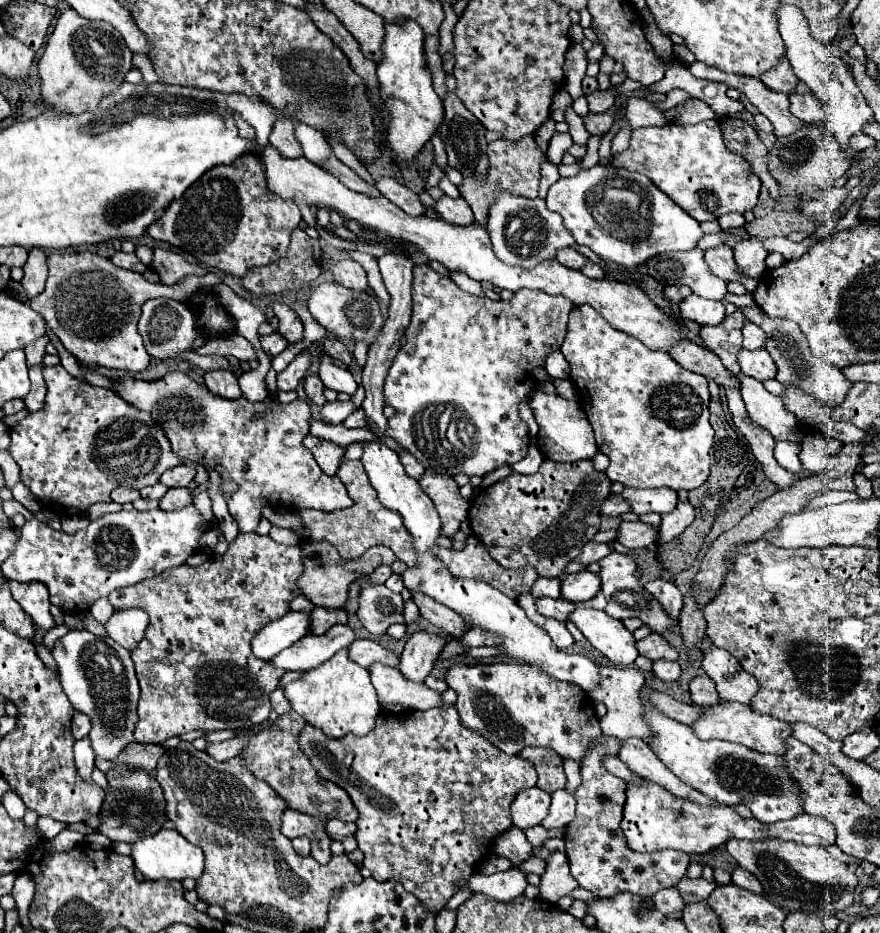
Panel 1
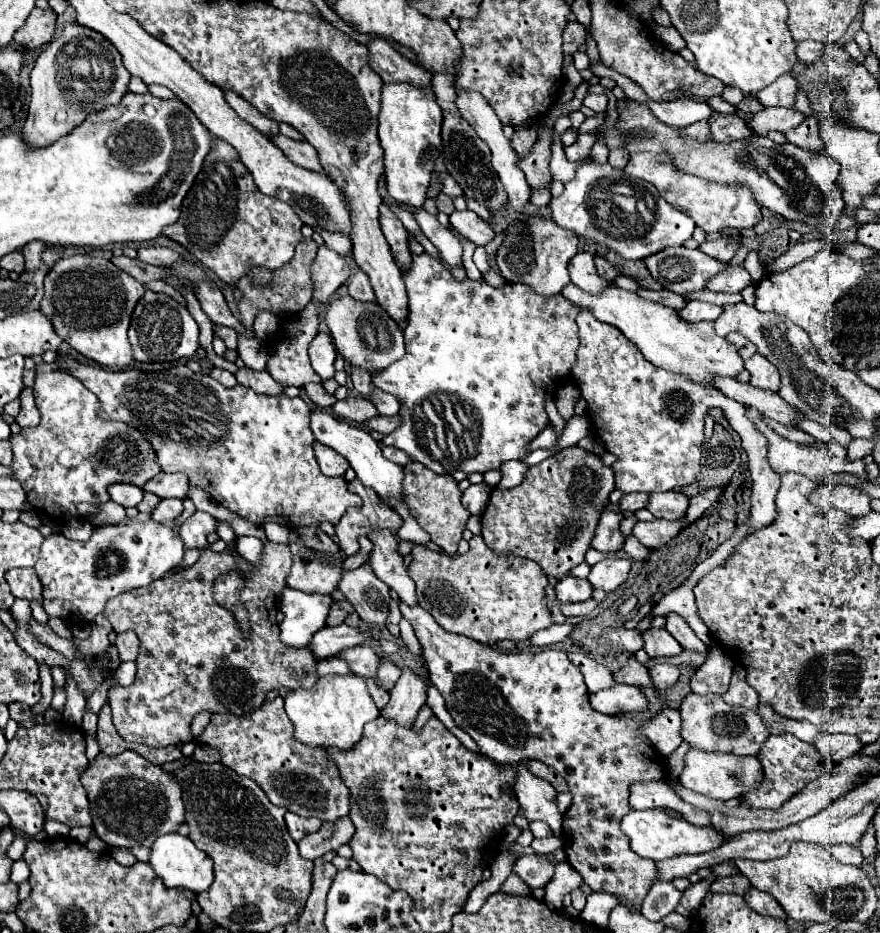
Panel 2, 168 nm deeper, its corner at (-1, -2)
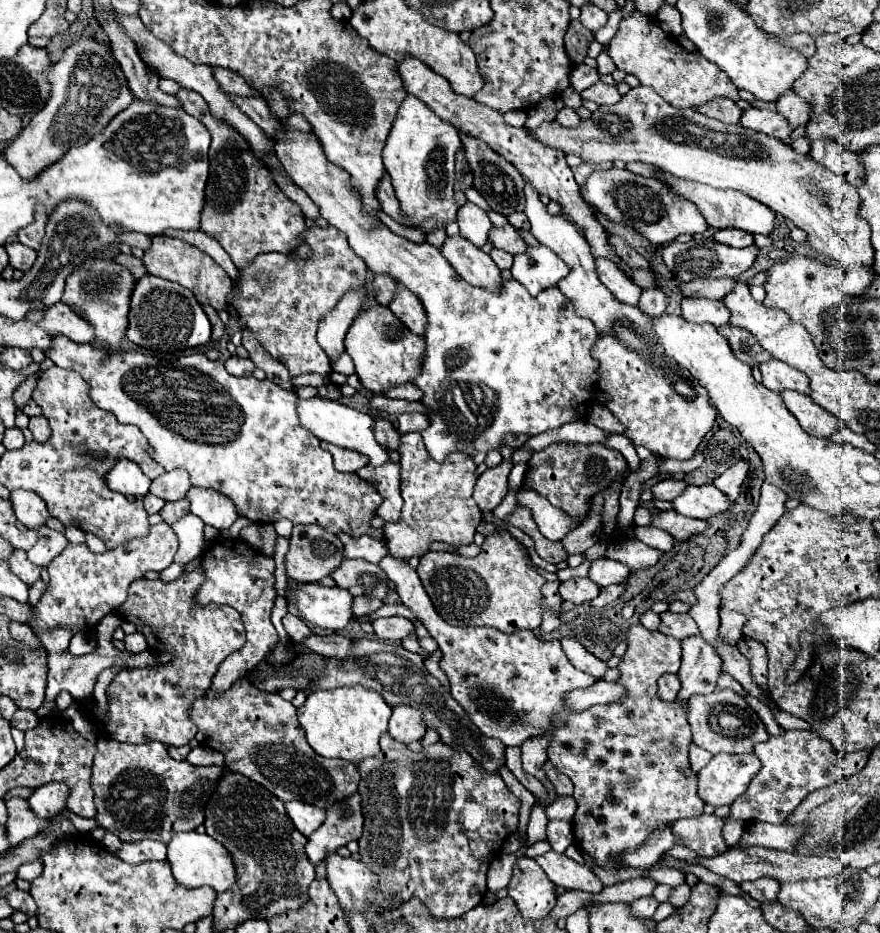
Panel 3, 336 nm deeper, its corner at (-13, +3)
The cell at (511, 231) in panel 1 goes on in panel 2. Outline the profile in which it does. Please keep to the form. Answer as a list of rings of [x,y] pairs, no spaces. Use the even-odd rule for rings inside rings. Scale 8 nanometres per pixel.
[[[542,216],[530,220],[516,220],[500,246],[496,264],[506,282],[520,282],[530,286],[536,294],[552,296],[570,282],[568,262],[576,254],[576,246],[578,236],[554,224],[554,220],[546,220]]]

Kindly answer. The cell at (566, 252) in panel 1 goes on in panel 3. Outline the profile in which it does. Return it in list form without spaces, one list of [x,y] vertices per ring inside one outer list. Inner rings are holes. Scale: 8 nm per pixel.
[[[594,257],[594,261],[596,261],[596,273],[598,273],[600,281],[612,291],[612,295],[622,303],[636,305],[642,289],[632,279],[628,279],[628,275],[622,273],[620,267],[612,259]]]

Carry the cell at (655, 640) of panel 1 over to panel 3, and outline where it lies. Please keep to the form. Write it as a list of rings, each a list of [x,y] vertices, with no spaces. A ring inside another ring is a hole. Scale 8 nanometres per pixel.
[[[666,611],[666,613],[660,615],[660,619],[662,619],[662,623],[660,623],[658,631],[664,633],[664,635],[674,637],[678,641],[684,641],[690,635],[698,635],[698,627],[696,627],[694,619],[688,613],[678,615],[678,613]]]

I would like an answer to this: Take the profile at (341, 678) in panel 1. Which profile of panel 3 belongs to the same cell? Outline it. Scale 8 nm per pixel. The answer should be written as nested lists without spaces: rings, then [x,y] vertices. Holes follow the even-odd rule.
[[[362,685],[310,691],[306,703],[298,709],[298,721],[306,731],[310,747],[322,757],[338,757],[352,763],[360,763],[362,759],[380,753],[378,739],[386,731],[390,715],[392,707],[382,699],[382,695]]]

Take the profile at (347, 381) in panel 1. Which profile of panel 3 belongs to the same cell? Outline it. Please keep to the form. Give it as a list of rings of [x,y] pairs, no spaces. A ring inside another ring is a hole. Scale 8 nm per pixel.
[[[364,289],[350,291],[342,297],[342,303],[334,307],[328,315],[322,317],[318,327],[318,345],[326,351],[328,359],[334,361],[344,353],[344,335],[350,323],[356,319],[364,301]]]

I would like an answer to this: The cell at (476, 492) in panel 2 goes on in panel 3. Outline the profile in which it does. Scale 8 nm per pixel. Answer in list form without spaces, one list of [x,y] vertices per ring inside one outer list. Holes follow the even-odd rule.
[[[504,445],[500,450],[503,457],[500,465],[486,469],[478,477],[478,483],[474,489],[474,501],[482,511],[494,511],[502,503],[504,495],[508,493],[508,475],[512,471],[513,450],[512,447]]]

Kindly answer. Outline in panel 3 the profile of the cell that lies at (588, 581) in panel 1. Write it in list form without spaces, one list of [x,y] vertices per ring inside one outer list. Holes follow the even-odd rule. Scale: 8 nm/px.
[[[574,577],[570,581],[560,583],[560,595],[564,601],[572,601],[578,605],[598,597],[598,585],[588,577]]]

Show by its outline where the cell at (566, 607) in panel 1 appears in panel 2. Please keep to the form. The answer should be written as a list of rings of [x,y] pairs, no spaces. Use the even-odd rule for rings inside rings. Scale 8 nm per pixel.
[[[590,598],[586,602],[578,602],[578,604],[560,604],[560,610],[562,610],[564,616],[586,616],[596,606],[598,606],[598,602],[594,598]]]

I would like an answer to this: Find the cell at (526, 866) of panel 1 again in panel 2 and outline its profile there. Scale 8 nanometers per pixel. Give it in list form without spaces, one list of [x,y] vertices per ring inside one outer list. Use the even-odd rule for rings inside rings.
[[[558,862],[556,864],[556,872],[554,878],[550,882],[550,886],[546,886],[546,906],[550,910],[562,910],[562,898],[572,892],[574,888],[578,888],[582,884],[582,876],[578,872],[574,872],[574,868],[568,862]]]

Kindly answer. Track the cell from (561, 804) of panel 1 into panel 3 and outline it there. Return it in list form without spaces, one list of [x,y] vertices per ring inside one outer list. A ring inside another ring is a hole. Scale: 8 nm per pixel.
[[[552,819],[548,821],[548,843],[552,845],[554,851],[564,853],[568,845],[574,843],[572,837],[572,825],[568,821],[560,821],[560,819]]]

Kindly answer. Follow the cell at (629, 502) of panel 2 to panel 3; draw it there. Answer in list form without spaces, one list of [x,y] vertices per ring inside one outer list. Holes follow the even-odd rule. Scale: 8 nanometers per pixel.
[[[666,479],[666,481],[658,481],[652,487],[652,495],[654,499],[662,499],[662,501],[672,501],[676,495],[680,495],[684,491],[686,483],[682,479]]]

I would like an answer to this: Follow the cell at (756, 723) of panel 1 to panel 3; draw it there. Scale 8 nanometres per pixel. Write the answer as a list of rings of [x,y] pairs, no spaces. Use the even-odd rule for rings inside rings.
[[[716,689],[710,695],[694,695],[688,699],[688,721],[692,727],[692,741],[716,753],[752,753],[754,745],[768,741],[770,735],[752,707],[730,689]]]

